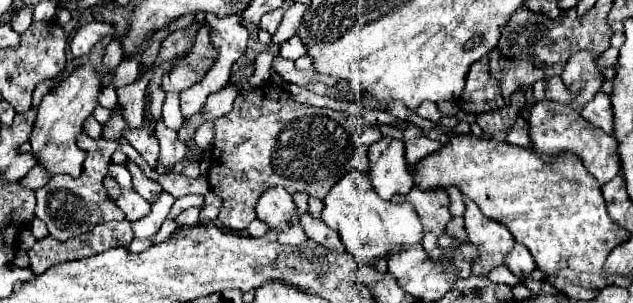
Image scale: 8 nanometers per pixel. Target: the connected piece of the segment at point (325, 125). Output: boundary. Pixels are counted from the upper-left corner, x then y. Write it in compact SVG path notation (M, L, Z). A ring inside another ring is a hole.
M263 84L247 94L235 98L233 110L221 118L215 118L213 130L213 146L211 146L211 168L209 168L209 184L217 196L221 196L223 206L221 214L217 216L217 226L229 228L233 232L245 232L249 222L255 218L255 202L269 186L285 186L289 194L307 192L309 196L325 198L331 186L345 176L349 170L367 172L369 158L367 150L373 142L377 142L383 134L377 126L357 128L355 120L349 122L347 112L337 112L329 108L315 108L301 102L295 102L289 92L285 92L277 84Z

